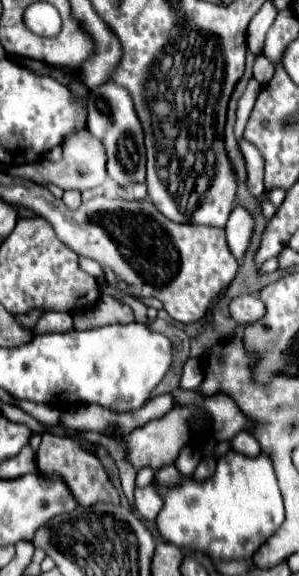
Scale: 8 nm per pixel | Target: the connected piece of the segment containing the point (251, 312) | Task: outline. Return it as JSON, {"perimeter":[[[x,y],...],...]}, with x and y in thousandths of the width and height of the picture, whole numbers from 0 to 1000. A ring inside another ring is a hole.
{"perimeter":[[[866,507],[803,512],[776,521],[766,542],[806,566],[833,566],[886,549],[886,528],[873,524]]]}

